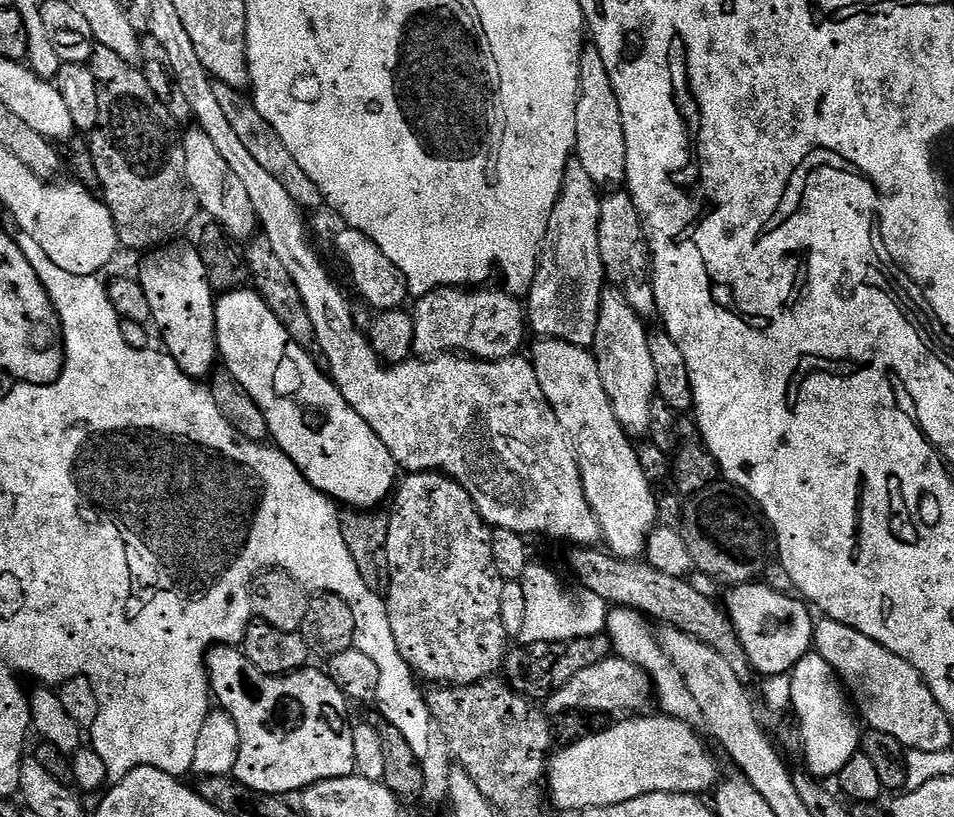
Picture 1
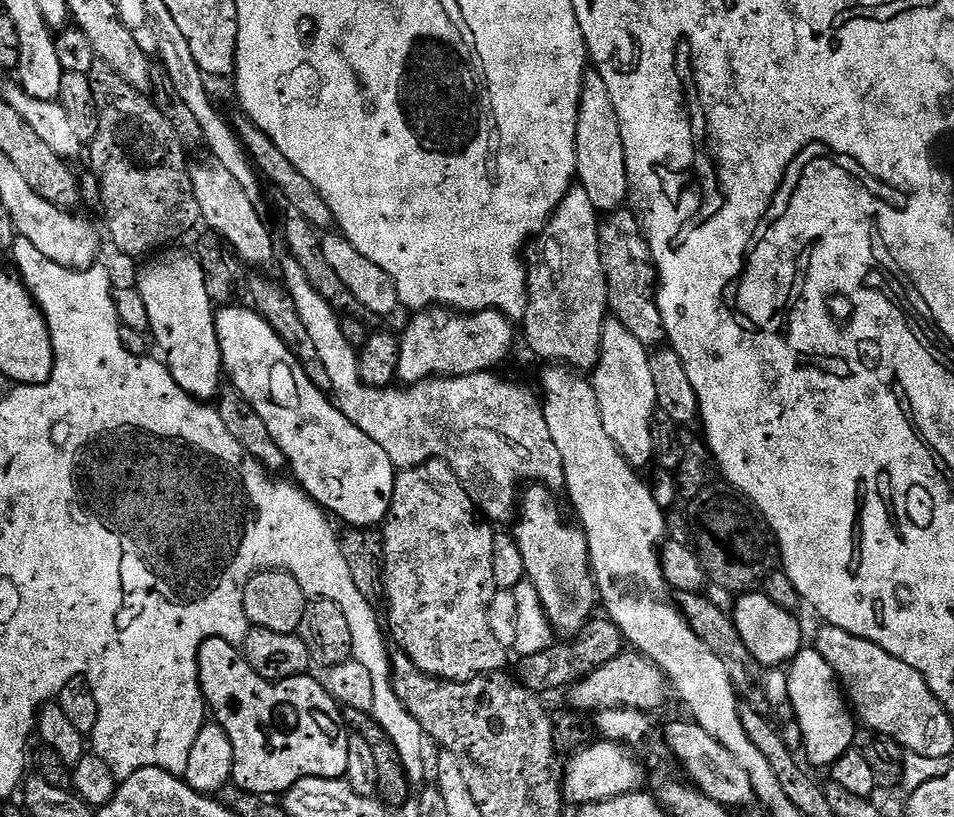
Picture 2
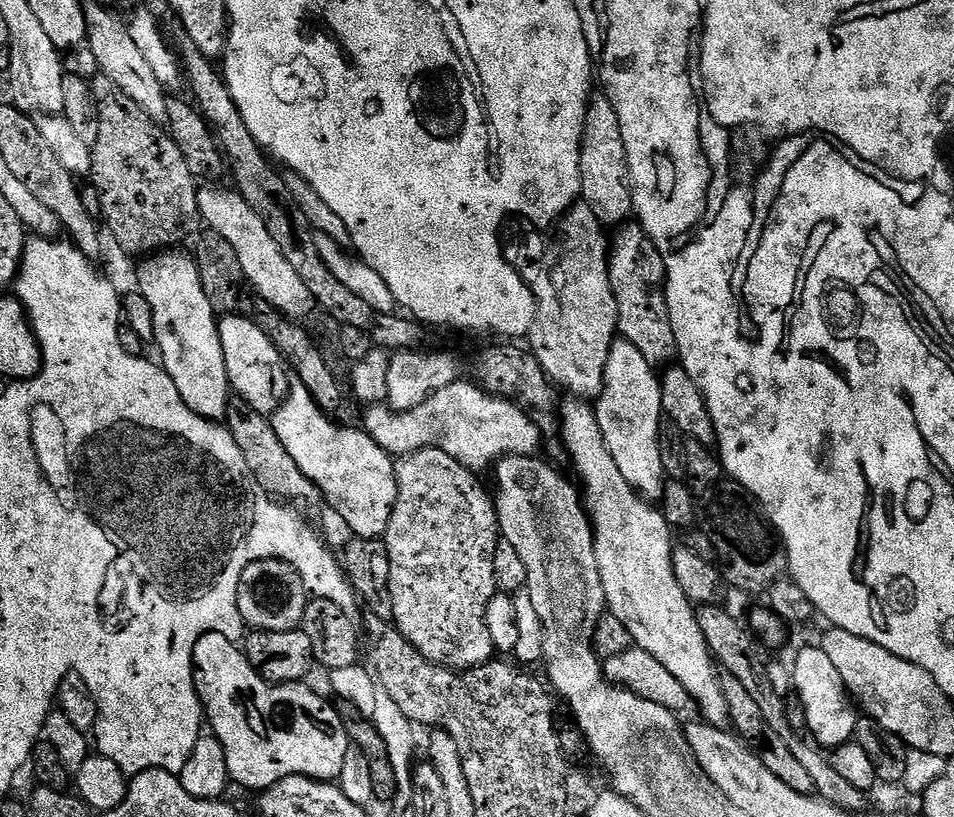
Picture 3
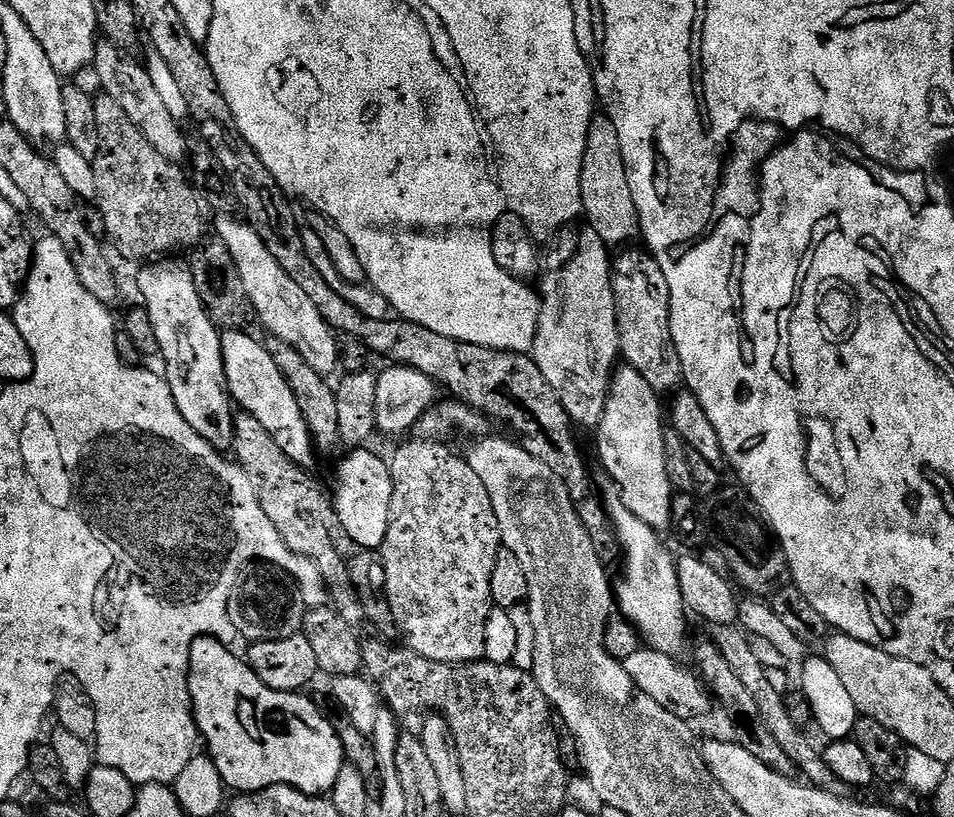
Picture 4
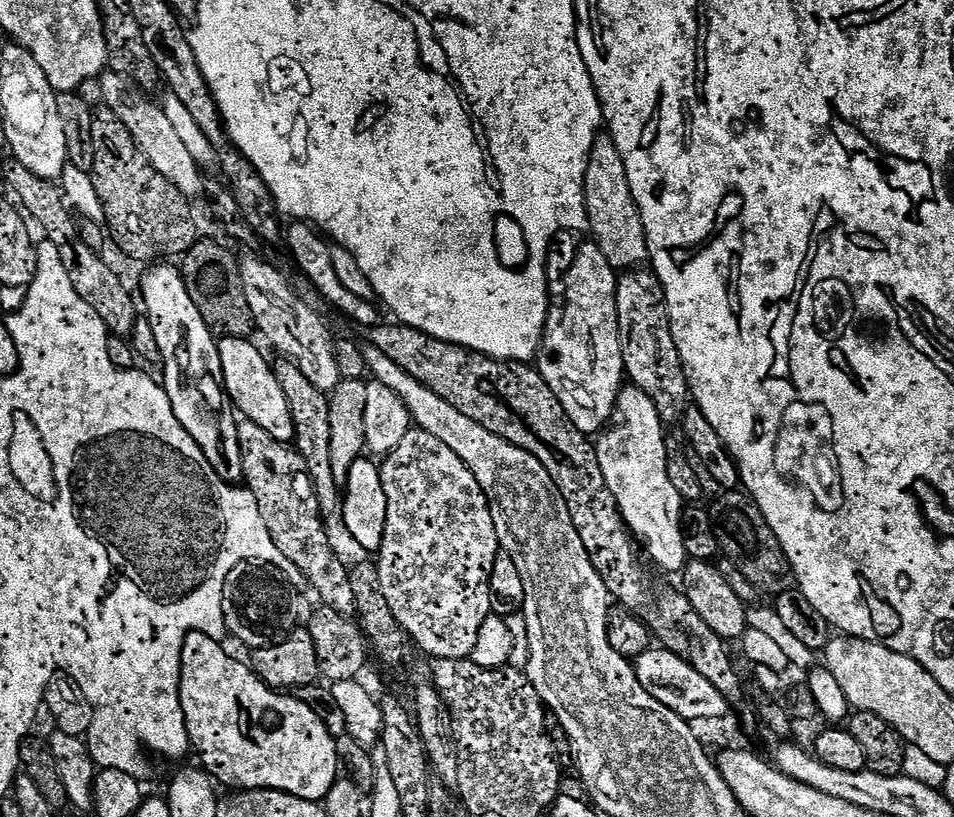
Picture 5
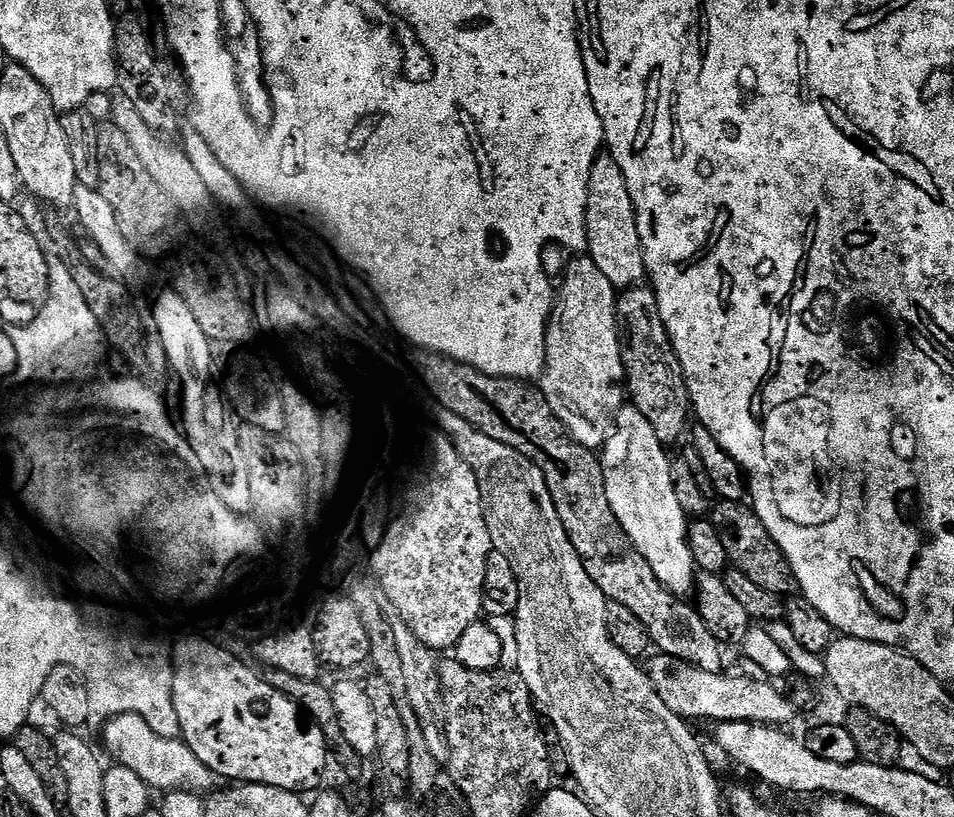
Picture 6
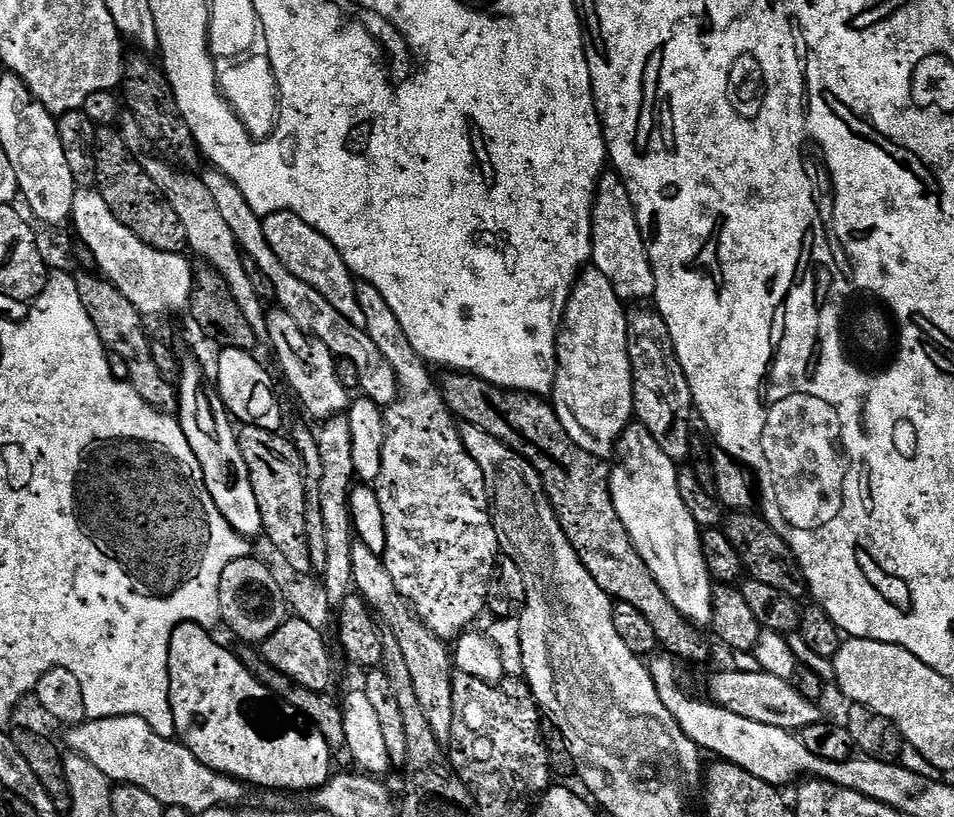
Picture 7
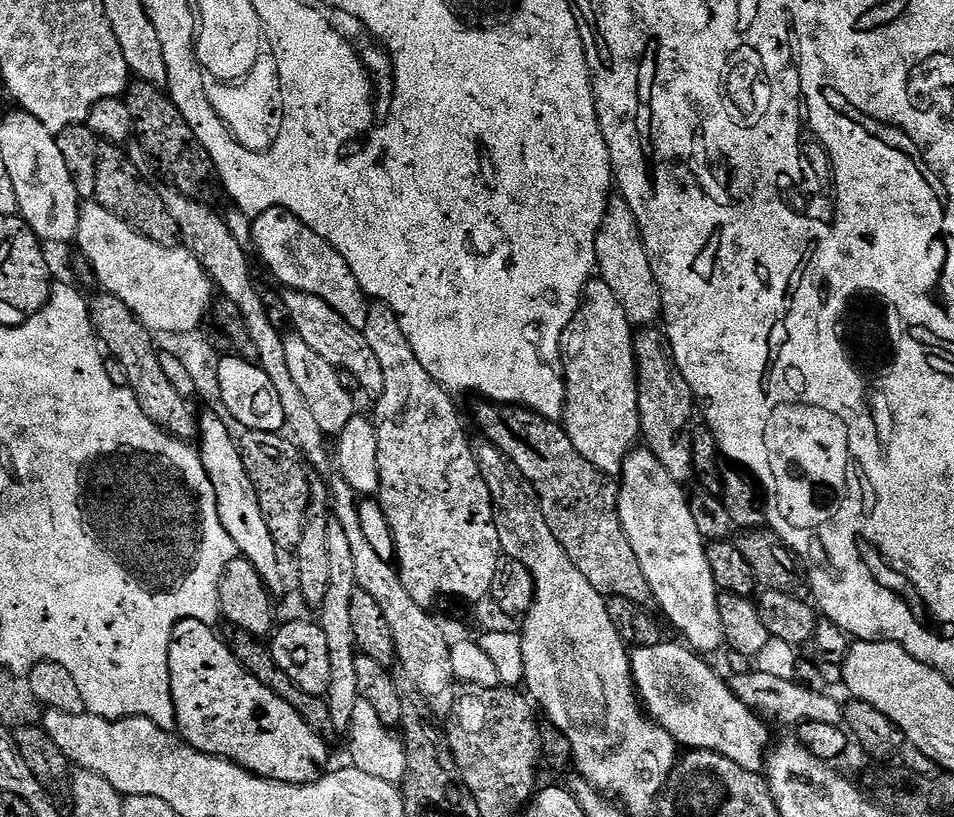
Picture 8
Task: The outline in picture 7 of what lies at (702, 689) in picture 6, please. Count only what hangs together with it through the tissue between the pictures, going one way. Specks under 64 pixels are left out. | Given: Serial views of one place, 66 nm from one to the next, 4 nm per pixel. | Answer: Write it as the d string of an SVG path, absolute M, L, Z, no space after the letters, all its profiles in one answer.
M751 670L752 672L716 672L708 680L707 695L711 697L715 703L720 704L726 710L730 710L734 714L742 714L742 718L750 718L750 722L762 722L765 726L778 726L787 732L801 733L806 726L816 724L822 718L820 712L821 705L814 700L802 698L802 694L798 694L798 690L793 686L791 680L783 680L782 678L774 678L774 674L766 674L759 670Z

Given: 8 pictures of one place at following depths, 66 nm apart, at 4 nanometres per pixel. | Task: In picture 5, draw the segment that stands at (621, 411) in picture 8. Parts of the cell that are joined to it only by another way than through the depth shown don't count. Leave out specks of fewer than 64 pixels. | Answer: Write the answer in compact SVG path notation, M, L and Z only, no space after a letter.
M587 242L576 252L572 265L561 274L560 280L553 279L548 294L548 317L544 323L544 335L540 337L538 371L550 386L554 398L562 402L562 410L585 434L596 434L611 421L612 411L622 385L626 380L622 342L618 330L618 306L616 305L617 269L606 262L606 254L598 250L595 242Z

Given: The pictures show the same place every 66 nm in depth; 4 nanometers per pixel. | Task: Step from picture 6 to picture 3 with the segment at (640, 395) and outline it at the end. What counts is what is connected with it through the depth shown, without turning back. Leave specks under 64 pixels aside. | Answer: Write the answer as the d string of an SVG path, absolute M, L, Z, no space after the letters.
M625 222L615 229L608 249L608 273L618 302L619 335L651 366L668 366L677 359L674 328L670 326L664 263L652 240L638 222Z

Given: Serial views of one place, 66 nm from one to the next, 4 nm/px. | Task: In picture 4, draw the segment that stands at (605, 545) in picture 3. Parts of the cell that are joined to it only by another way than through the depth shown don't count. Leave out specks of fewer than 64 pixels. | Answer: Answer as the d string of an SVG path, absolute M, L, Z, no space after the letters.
M597 475L594 484L602 497L608 519L612 521L615 543L618 548L620 544L624 551L624 577L614 584L615 607L619 615L636 627L641 641L647 647L673 658L679 657L679 652L684 648L684 639L688 636L689 617L682 602L682 590L678 590L676 560L664 549L660 541L661 533L646 526L638 514L630 514L620 499L620 488L608 475Z

